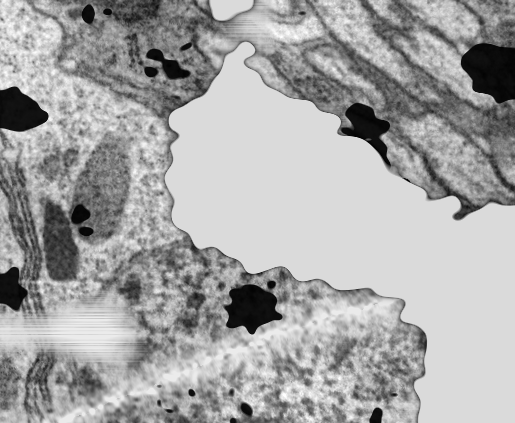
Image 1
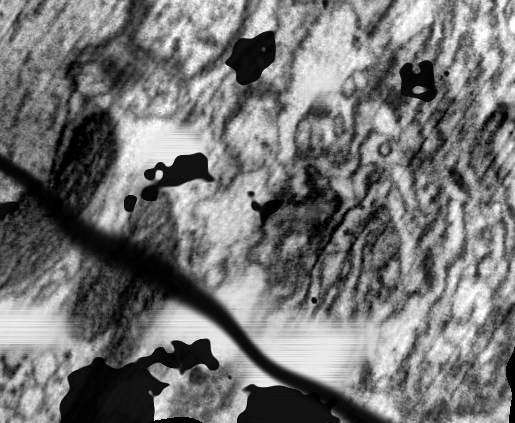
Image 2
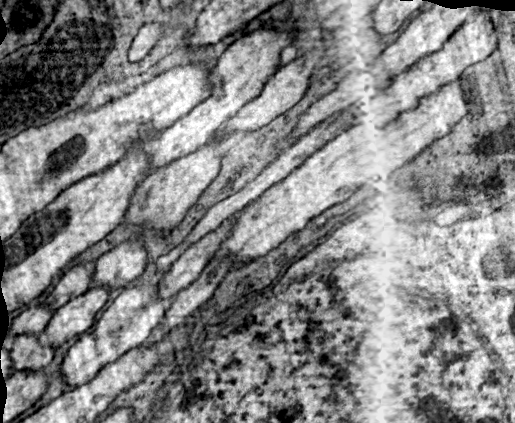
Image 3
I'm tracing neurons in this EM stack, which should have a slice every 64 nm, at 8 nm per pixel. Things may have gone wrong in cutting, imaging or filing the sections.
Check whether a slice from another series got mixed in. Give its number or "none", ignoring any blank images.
2

